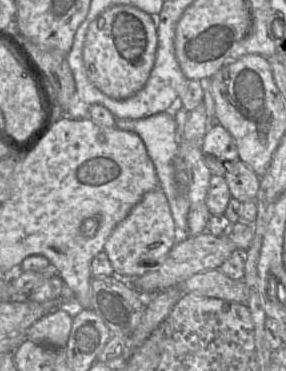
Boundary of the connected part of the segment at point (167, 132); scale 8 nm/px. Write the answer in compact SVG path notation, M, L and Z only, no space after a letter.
M173 109L171 111L165 111L146 118L135 120L116 118L115 126L120 130L134 132L142 139L146 147L147 154L154 164L159 180L159 188L167 197L172 217L179 233L179 239L183 239L189 236L187 218L190 202L184 192L184 189L179 185L176 178L174 158L178 150L178 137L177 126L172 111Z

